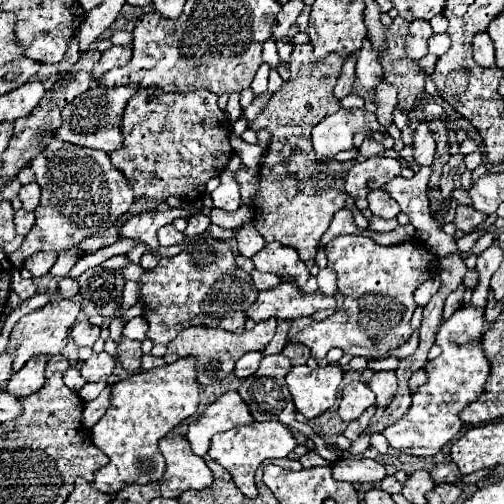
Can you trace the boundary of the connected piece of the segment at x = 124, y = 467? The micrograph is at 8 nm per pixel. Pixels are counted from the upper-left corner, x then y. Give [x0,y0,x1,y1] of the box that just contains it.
[92,356,200,494]

